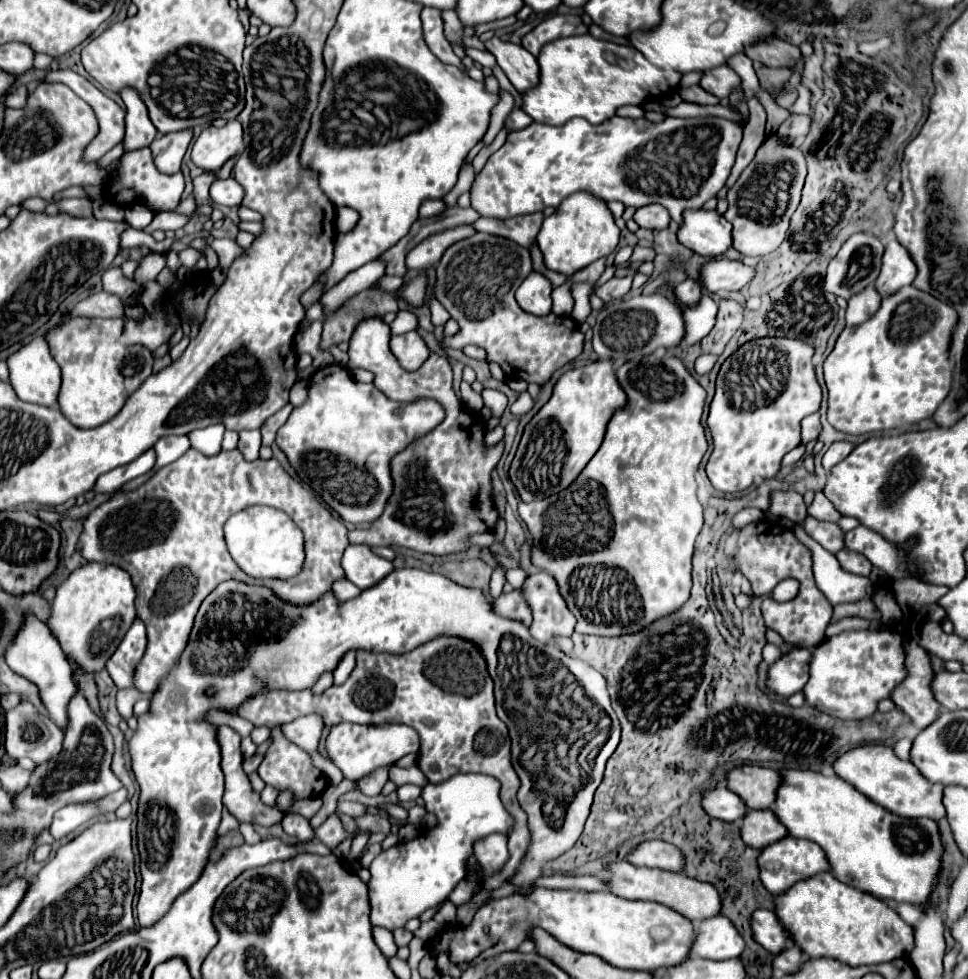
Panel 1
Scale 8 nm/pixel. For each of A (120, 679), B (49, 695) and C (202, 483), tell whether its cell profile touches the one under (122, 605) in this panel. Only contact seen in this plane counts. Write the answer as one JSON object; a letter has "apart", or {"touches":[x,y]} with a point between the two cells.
{"A":{"touches":[120,643]},"B":{"touches":[57,641]},"C":{"touches":[129,577]}}

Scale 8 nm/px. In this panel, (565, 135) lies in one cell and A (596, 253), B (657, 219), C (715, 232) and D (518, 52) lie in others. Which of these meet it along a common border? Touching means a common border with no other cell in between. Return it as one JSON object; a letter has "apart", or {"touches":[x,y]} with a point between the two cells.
{"A":{"touches":[586,192]},"B":{"touches":[661,205]},"C":{"touches":[688,209]},"D":"apart"}

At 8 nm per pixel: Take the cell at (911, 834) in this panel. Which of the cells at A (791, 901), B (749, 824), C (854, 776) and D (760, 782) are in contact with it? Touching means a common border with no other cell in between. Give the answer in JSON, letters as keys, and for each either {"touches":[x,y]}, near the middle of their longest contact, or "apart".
{"A":{"touches":[856,888]},"B":{"touches":[779,822]},"C":{"touches":[881,806]},"D":{"touches":[776,790]}}

